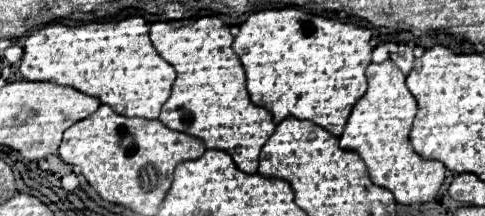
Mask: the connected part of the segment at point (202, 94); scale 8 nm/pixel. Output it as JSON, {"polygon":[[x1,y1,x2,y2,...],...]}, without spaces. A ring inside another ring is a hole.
{"polygon":[[217,16,197,18,193,24,181,28,177,28,175,22,155,22,151,24,151,42,157,54,171,62,177,72,177,80,173,84,169,100,161,108,159,120,175,132,183,132,203,140,207,150,227,152,239,170,243,170,245,174,255,174,259,164,259,152,265,140,273,134,275,122,267,110,255,106,249,98,249,92,245,88,245,70,231,48,233,36,229,32,229,26,225,26]]}

